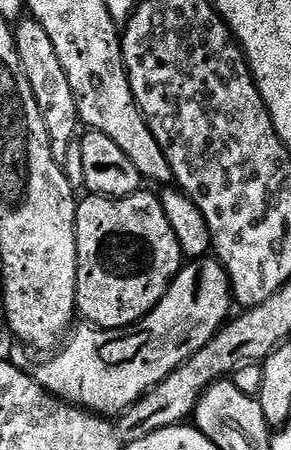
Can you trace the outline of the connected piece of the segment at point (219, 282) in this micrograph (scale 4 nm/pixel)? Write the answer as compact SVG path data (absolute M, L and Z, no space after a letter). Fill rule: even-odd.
M214 258L195 259L179 270L178 277L170 283L164 298L143 320L137 320L126 328L75 327L65 343L46 358L51 360L46 360L38 369L33 369L32 375L40 387L59 400L75 404L77 408L85 408L103 418L117 418L127 412L140 397L164 382L172 370L192 358L192 354L200 351L217 334L218 329L231 319L230 304L232 305L232 289L226 269Z

